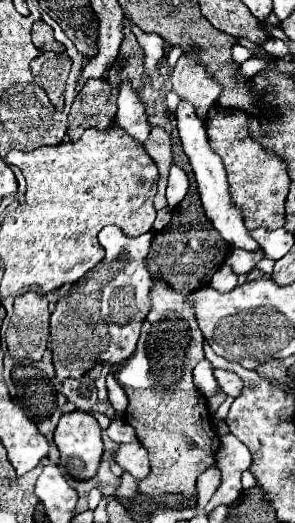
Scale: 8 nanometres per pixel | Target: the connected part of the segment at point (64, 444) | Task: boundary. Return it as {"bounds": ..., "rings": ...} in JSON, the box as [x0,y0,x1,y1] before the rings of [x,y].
{"bounds":[54,411,102,481],"rings":[[[84,411],[66,413],[56,425],[54,445],[58,447],[58,453],[60,453],[58,463],[66,469],[70,477],[80,479],[80,481],[94,477],[100,465],[100,457],[102,457],[102,437],[100,437],[100,425],[90,413],[84,413]]]}

